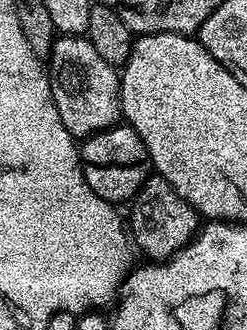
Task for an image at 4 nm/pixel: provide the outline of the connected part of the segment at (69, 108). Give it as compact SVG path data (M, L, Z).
M55 36L48 58L48 76L56 111L60 111L64 127L75 139L91 137L94 133L119 124L122 117L122 82L119 70L110 65L108 59L100 59L100 51L92 47L89 36Z

